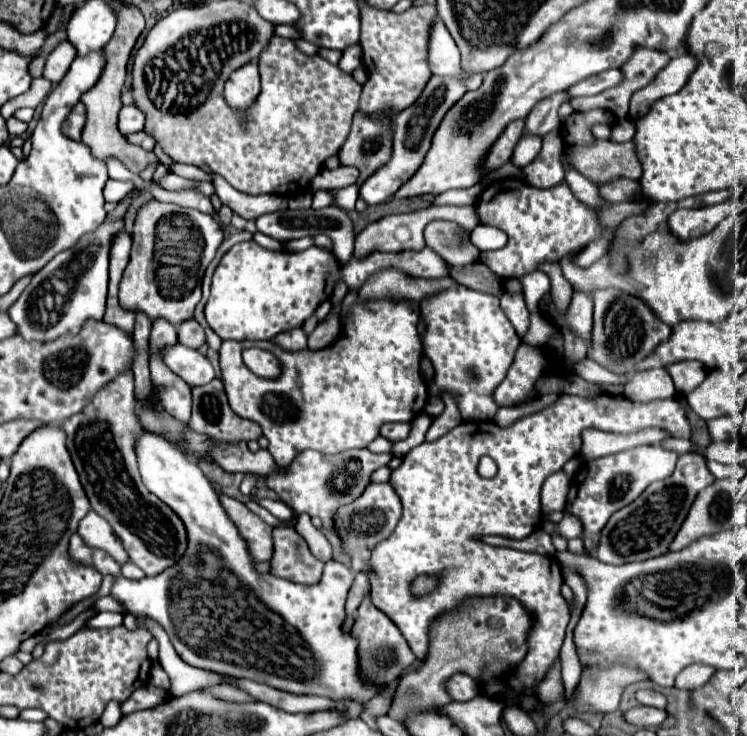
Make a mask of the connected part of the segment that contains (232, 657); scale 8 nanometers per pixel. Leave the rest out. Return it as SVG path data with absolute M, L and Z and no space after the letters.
M143 432L143 436L137 440L137 458L143 484L181 518L189 546L185 556L175 566L169 566L153 578L127 580L121 576L115 580L111 594L123 602L129 612L157 620L169 634L177 654L195 668L227 674L233 678L249 678L291 694L315 694L333 700L367 702L383 694L385 686L363 680L357 638L351 632L343 632L347 618L345 598L355 576L351 568L331 560L325 564L321 580L313 586L295 584L273 574L265 574L263 580L263 574L259 574L253 566L245 538L239 534L237 526L221 506L211 482L203 476L193 460L171 446L171 442L161 440L149 432Z

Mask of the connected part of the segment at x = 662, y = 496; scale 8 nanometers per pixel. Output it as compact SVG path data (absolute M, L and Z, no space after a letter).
M681 454L677 460L677 468L671 476L647 486L645 494L641 494L641 498L637 498L633 506L625 506L625 510L619 510L617 514L613 514L613 518L609 518L605 530L601 530L601 542L595 552L597 560L605 564L623 564L635 560L649 560L665 554L669 542L687 518L695 496L713 482L715 476L709 472L707 460L701 454Z

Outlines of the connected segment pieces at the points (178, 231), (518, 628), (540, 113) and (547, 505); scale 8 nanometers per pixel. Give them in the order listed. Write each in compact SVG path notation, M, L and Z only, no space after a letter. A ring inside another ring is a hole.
M157 200L147 202L133 227L131 260L121 280L119 302L123 310L143 312L151 322L165 318L173 326L193 318L193 310L201 300L201 280L205 268L213 260L219 244L223 242L221 224L199 210L181 208L177 204L163 204ZM177 266L183 272L163 272L163 268Z
M487 596L487 598L467 598L457 608L441 614L429 626L429 650L427 658L419 668L403 674L399 682L399 698L389 710L389 716L401 720L401 714L409 708L425 706L445 706L445 684L451 676L463 672L473 680L481 682L487 676L501 676L515 668L528 651L527 637L533 628L533 618L529 610L509 596Z
M567 92L553 94L553 98L545 98L545 102L539 102L531 114L525 120L525 130L523 134L533 134L533 136L545 136L547 132L555 130L559 126L557 110L559 106L567 100Z
M563 470L551 474L543 482L541 490L541 512L549 514L553 510L563 510L569 492L570 480Z

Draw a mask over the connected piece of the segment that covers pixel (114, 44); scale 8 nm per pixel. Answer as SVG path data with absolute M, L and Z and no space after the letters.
M115 6L117 10L117 30L109 42L109 46L105 46L105 54L107 54L107 64L105 64L105 74L101 76L101 82L97 82L97 86L89 92L83 94L81 102L87 106L87 124L83 128L83 138L81 142L85 142L85 146L89 146L93 158L105 162L107 158L117 158L119 162L123 162L131 172L139 174L143 172L143 168L151 162L159 162L157 156L153 152L143 150L141 146L135 146L131 142L127 142L127 136L119 132L117 128L117 116L121 110L121 90L125 84L125 76L127 76L127 62L131 56L131 50L139 38L139 34L145 28L145 18L139 12L137 6L129 6L129 10L121 10L121 6Z

